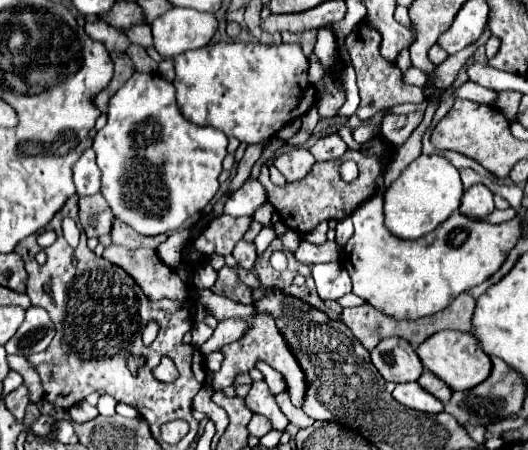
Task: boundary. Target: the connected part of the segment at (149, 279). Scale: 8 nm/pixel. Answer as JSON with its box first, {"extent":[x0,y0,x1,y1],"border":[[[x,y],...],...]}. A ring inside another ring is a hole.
{"extent":[104,244,188,300],"border":[[[110,244],[104,250],[104,258],[112,264],[122,266],[136,278],[140,288],[148,294],[152,300],[160,298],[186,298],[188,290],[176,270],[168,268],[152,248],[138,248],[130,250],[118,244]]]}

